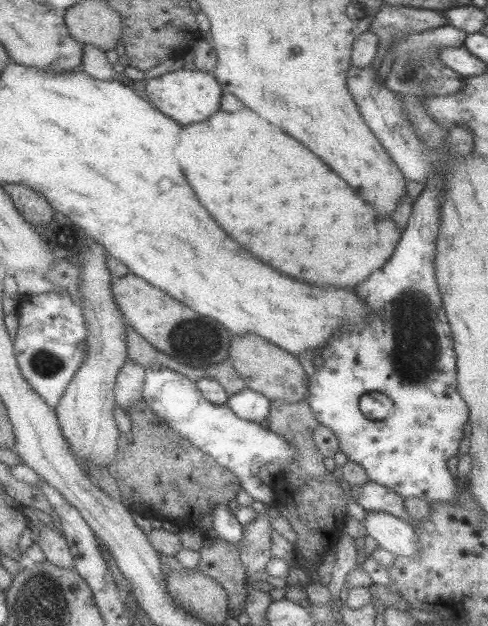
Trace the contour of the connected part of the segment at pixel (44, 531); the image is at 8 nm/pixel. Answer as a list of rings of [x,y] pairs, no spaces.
[[[24,507],[22,512],[29,520],[30,527],[35,530],[34,544],[44,553],[44,558],[55,566],[72,571],[74,569],[73,558],[67,547],[65,537],[46,525],[41,526],[41,521],[28,507]]]

